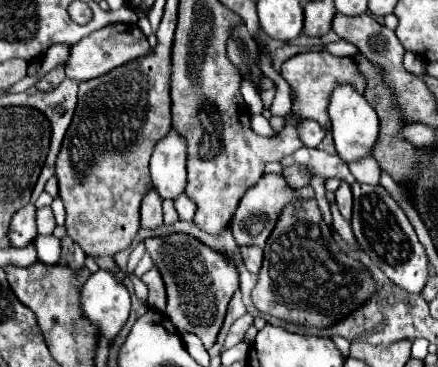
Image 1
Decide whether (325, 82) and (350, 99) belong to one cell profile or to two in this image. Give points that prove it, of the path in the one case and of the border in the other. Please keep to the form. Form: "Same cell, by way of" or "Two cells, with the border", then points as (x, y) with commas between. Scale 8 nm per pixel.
Two cells, with the border (330, 129), (328, 104), (330, 94), (334, 91), (334, 88), (337, 88), (337, 85), (348, 83), (353, 84), (359, 93), (363, 93)

